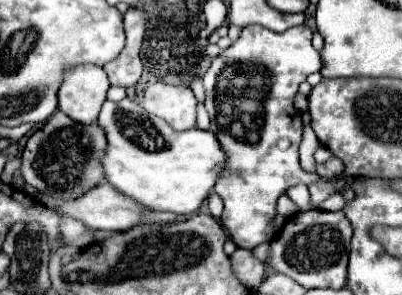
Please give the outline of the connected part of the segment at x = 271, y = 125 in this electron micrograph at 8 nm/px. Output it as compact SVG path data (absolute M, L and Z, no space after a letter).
M248 25L242 29L240 37L218 57L212 59L210 69L204 73L206 89L206 109L210 113L210 129L218 135L226 151L226 171L216 183L216 193L224 201L224 213L220 217L230 239L244 249L254 249L260 243L274 239L274 217L276 201L294 185L310 185L320 177L316 173L306 173L300 167L298 145L302 139L302 113L294 107L294 97L298 85L306 81L310 73L320 71L320 53L312 47L312 29L306 25L286 29L284 33L274 33L260 25Z

